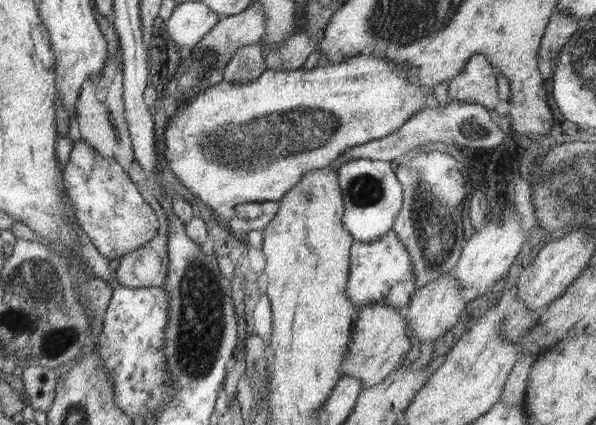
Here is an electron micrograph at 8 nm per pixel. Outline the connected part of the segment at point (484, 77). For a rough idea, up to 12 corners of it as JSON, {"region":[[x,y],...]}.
{"region":[[471,56],[447,82],[449,101],[499,104],[496,72]]}

